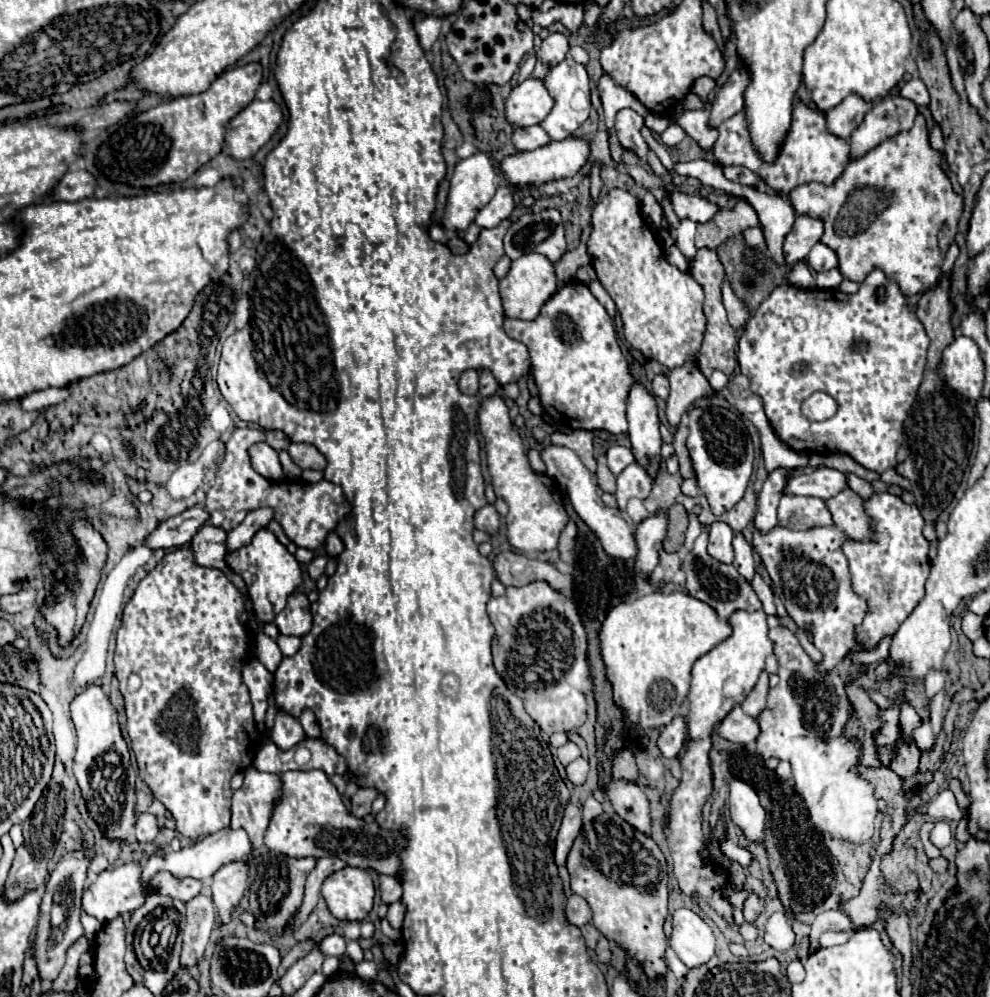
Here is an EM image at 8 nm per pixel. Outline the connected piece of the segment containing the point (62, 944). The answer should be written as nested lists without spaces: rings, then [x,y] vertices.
[[[72,856],[60,862],[58,868],[50,874],[46,892],[42,896],[40,920],[38,920],[36,938],[34,938],[34,960],[36,960],[42,980],[56,980],[56,976],[60,974],[64,966],[66,950],[80,936],[84,936],[84,928],[80,922],[80,910],[82,910],[82,888],[84,888],[86,872],[88,872],[88,860]]]

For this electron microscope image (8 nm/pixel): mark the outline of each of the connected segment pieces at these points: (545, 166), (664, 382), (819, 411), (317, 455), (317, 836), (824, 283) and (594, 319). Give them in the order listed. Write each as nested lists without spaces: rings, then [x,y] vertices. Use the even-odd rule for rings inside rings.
[[[570,136],[568,140],[550,142],[546,146],[530,150],[530,152],[518,152],[518,154],[504,156],[504,160],[500,162],[500,170],[502,170],[504,178],[512,186],[544,184],[544,182],[552,182],[552,180],[572,178],[588,162],[588,158],[590,158],[590,144],[588,144],[588,140],[586,138],[578,138],[578,136]]]
[[[658,374],[658,376],[652,380],[652,390],[654,390],[654,396],[666,400],[666,398],[668,398],[668,390],[670,390],[668,378],[662,376],[662,374]]]
[[[814,392],[810,398],[802,402],[802,414],[808,420],[826,420],[836,414],[836,400],[826,392]]]
[[[290,444],[288,454],[292,458],[292,462],[300,468],[312,468],[312,470],[324,470],[326,468],[326,458],[324,454],[312,446],[312,444]]]
[[[292,770],[282,772],[282,790],[280,798],[276,800],[272,808],[272,820],[268,824],[264,844],[278,854],[286,854],[292,858],[324,858],[324,856],[338,856],[348,866],[356,868],[374,868],[380,874],[398,876],[402,872],[398,854],[404,846],[404,840],[390,830],[382,830],[376,824],[376,836],[374,826],[370,832],[368,824],[364,820],[356,820],[342,804],[342,798],[336,790],[336,786],[330,782],[330,778],[320,770]],[[356,830],[358,832],[348,832]]]
[[[828,270],[828,272],[820,272],[816,274],[816,282],[818,288],[838,288],[838,284],[842,282],[842,274],[838,270]]]
[[[578,280],[566,282],[558,288],[542,306],[534,320],[504,320],[504,330],[510,338],[520,340],[530,350],[532,374],[538,386],[538,396],[542,408],[552,418],[554,424],[568,430],[606,430],[610,434],[624,434],[628,430],[626,422],[626,402],[628,388],[632,388],[630,366],[618,346],[612,320],[604,306],[594,298],[590,288]]]

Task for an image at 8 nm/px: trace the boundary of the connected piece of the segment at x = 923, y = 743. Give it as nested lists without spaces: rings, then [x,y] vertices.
[[[924,718],[922,720],[922,726],[914,730],[914,742],[916,742],[916,746],[922,752],[928,750],[934,744],[934,734],[932,734],[932,726],[930,726],[930,720],[928,718]]]

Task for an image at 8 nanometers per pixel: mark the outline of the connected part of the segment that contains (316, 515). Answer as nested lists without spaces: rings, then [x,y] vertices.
[[[240,428],[234,430],[230,440],[226,442],[224,458],[218,464],[216,478],[210,484],[210,490],[206,492],[206,500],[204,500],[204,510],[210,514],[208,524],[222,528],[224,532],[230,532],[244,520],[248,512],[256,508],[272,508],[274,520],[280,522],[282,530],[296,546],[308,550],[320,548],[326,540],[326,534],[336,530],[338,522],[350,514],[350,504],[344,498],[342,488],[328,480],[320,480],[314,484],[302,480],[288,482],[286,478],[282,478],[280,482],[266,480],[250,464],[248,448],[252,442],[254,442],[254,434],[244,434],[240,432]]]

